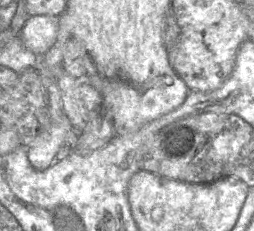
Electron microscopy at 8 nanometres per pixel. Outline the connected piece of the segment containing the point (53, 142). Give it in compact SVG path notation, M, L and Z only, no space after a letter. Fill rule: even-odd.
M67 115L51 120L47 129L41 130L35 139L27 146L27 156L32 167L44 171L55 161L58 150L64 146L66 134L74 130Z

